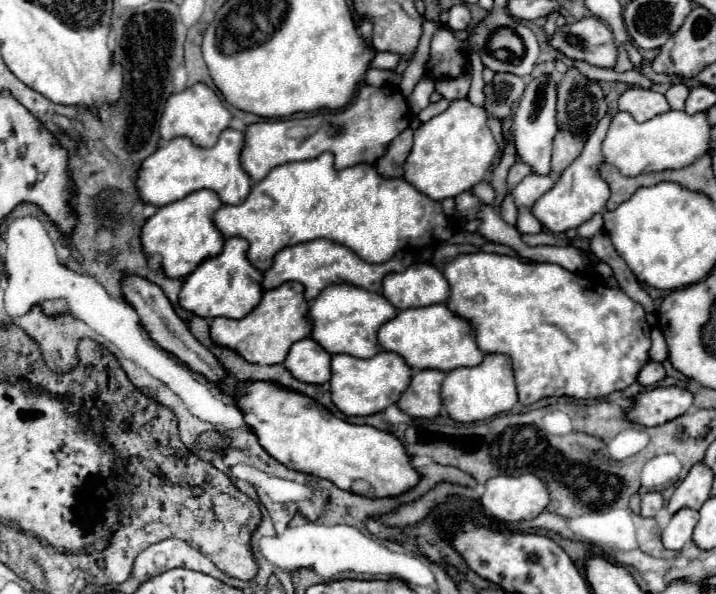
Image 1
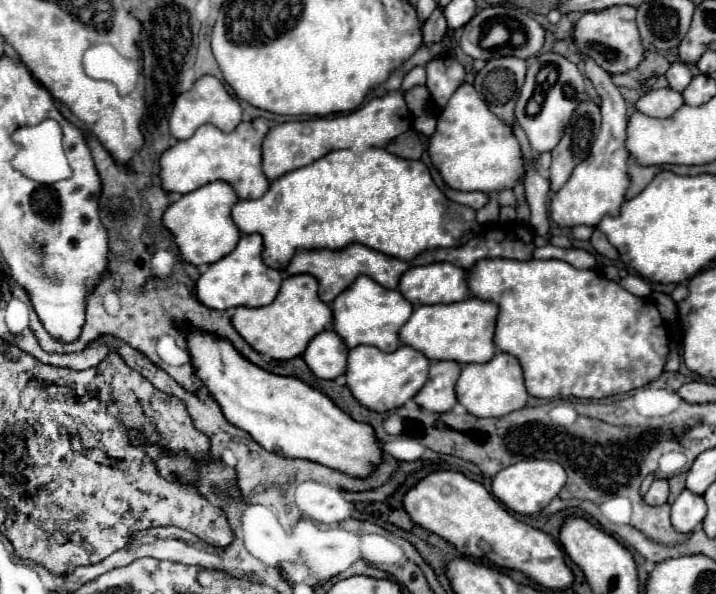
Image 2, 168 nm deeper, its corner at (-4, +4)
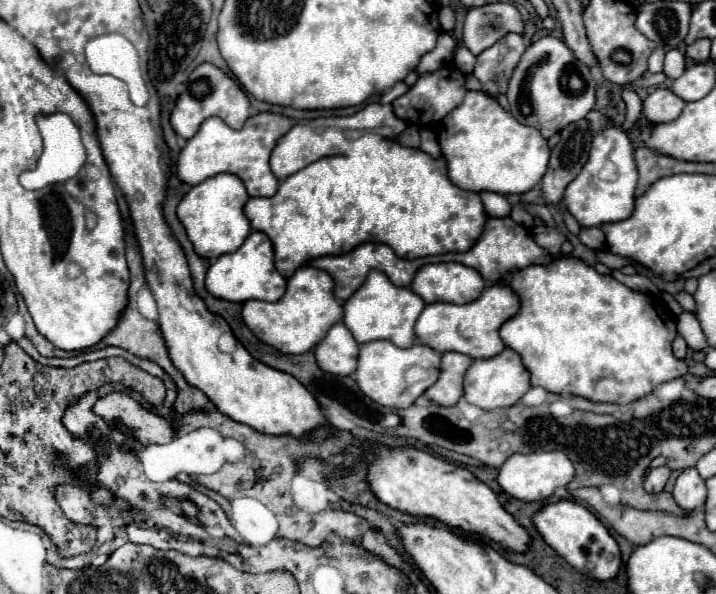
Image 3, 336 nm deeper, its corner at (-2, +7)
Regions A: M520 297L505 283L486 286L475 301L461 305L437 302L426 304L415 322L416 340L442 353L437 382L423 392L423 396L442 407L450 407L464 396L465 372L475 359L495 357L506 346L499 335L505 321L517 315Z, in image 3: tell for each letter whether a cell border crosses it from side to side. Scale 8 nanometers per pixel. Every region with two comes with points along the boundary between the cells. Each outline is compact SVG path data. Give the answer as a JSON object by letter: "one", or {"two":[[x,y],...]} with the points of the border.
{"A":{"two":[[442,354],[449,350],[455,350],[468,354],[474,359]]}}

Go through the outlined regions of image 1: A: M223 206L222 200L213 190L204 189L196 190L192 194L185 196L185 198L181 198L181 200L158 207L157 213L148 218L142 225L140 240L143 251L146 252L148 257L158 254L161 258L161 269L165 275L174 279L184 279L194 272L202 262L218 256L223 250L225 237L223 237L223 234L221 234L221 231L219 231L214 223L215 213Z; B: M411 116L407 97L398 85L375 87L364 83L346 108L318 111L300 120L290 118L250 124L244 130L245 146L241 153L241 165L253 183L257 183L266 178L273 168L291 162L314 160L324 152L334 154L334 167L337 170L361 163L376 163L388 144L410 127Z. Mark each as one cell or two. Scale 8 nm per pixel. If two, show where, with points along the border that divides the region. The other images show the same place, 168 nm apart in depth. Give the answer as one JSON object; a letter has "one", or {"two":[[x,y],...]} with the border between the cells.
{"A":"one","B":"one"}

